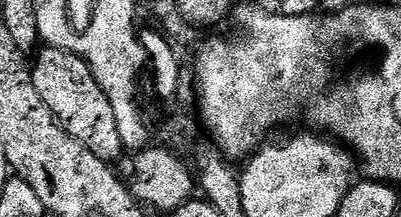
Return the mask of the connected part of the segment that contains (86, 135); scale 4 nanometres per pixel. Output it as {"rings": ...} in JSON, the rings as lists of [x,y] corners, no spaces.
{"rings":[[[43,46],[38,49],[35,58],[31,70],[33,86],[37,86],[37,94],[43,96],[44,102],[49,106],[49,110],[53,110],[63,129],[73,138],[77,138],[77,142],[93,150],[97,158],[115,162],[119,155],[124,155],[121,130],[117,128],[113,106],[105,90],[101,90],[91,67],[80,56],[67,51],[66,48]]]}

